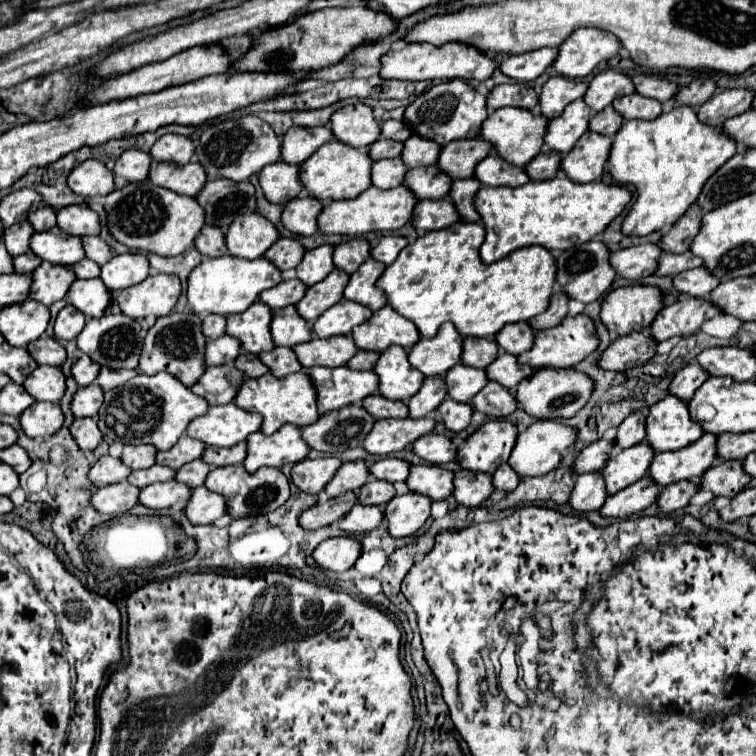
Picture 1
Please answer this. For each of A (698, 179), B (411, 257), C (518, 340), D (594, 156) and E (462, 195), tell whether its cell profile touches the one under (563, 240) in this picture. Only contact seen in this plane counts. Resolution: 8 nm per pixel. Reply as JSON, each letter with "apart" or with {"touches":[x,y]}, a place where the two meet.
{"A":{"touches":[621,184]},"B":{"touches":[509,253]},"C":"apart","D":{"touches":[578,182]},"E":{"touches":[475,205]}}

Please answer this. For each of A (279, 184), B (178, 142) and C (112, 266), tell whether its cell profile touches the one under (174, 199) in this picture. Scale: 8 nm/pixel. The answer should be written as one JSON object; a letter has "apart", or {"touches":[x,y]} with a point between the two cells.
{"A":"apart","B":"apart","C":{"touches":[137,251]}}

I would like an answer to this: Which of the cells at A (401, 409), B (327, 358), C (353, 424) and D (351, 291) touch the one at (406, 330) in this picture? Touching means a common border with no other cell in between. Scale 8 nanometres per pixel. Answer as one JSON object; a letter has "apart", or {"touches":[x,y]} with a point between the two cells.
{"A":"apart","B":{"touches":[354,341]},"C":"apart","D":{"touches":[379,308]}}

